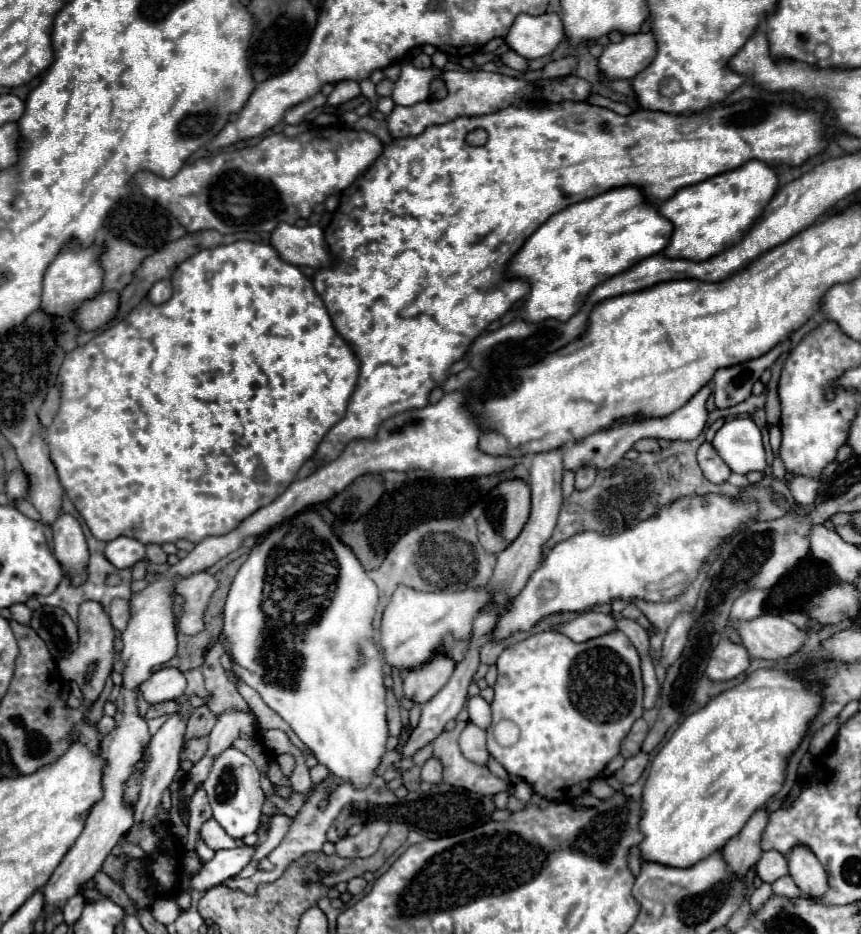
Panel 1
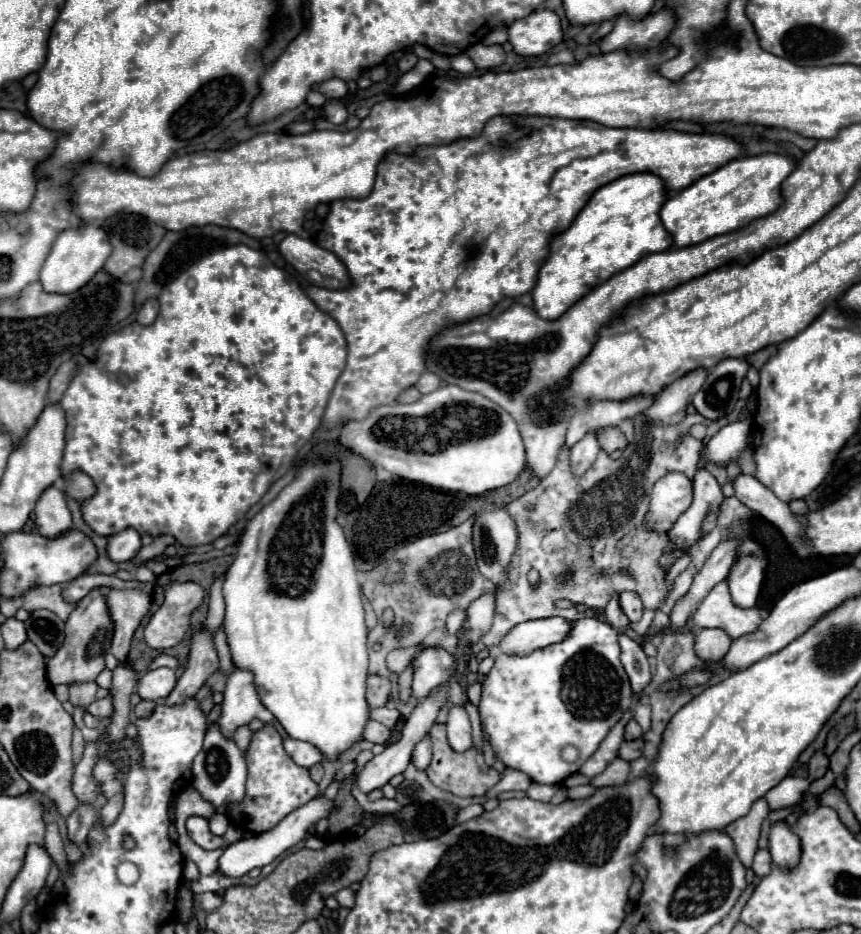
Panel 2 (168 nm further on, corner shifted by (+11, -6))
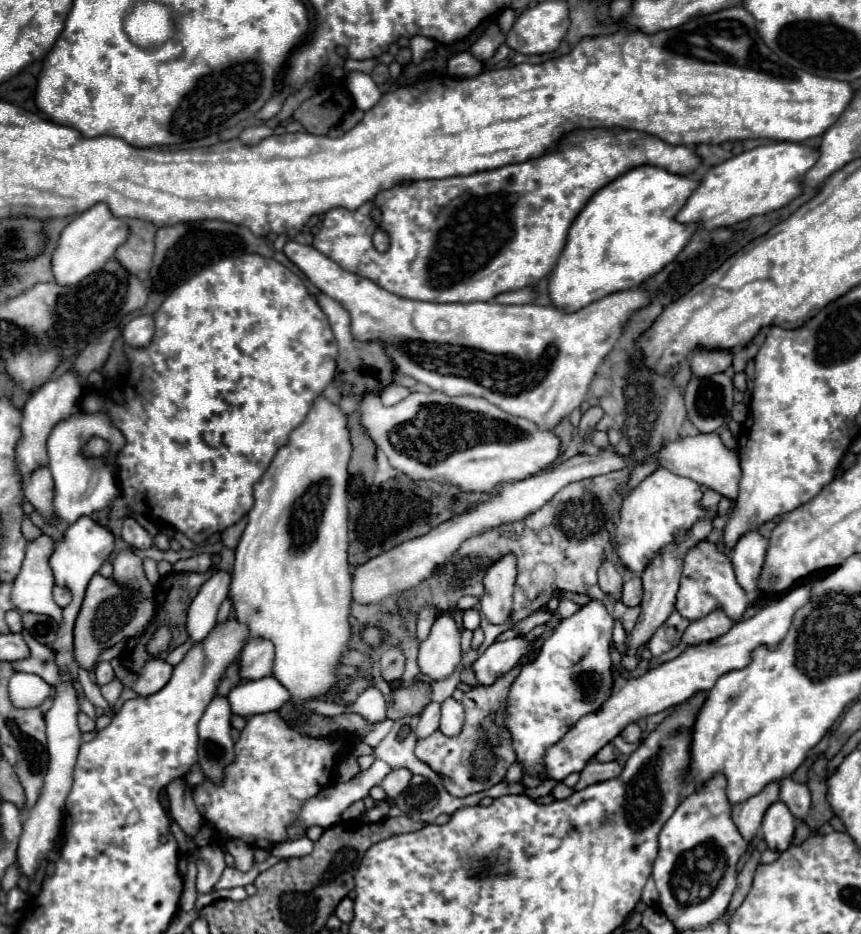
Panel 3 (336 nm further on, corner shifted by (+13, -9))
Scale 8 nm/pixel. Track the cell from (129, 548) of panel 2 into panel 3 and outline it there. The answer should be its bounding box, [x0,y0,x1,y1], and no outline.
[121,517,153,549]

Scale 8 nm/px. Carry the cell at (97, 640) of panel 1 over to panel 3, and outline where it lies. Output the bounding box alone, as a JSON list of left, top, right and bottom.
[73,573,155,671]

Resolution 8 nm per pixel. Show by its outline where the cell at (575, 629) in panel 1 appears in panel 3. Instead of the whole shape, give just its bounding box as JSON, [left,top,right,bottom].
[473,637,537,687]

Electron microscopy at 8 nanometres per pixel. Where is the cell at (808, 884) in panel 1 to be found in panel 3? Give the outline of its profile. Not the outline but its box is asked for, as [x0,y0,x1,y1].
[761,801,795,853]

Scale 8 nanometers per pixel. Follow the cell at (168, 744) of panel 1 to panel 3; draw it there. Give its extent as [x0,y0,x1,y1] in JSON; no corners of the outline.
[187,571,229,645]

